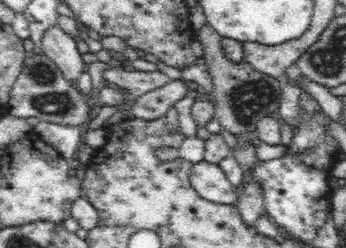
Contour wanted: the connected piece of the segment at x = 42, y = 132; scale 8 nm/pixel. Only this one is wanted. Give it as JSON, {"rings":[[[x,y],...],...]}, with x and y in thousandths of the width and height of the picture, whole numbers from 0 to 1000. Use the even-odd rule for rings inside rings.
{"rings":[[[116,488],[92,512],[92,528],[156,589],[191,637],[223,617],[225,585],[237,569],[234,512],[225,504],[179,504],[176,496],[168,504]]]}

